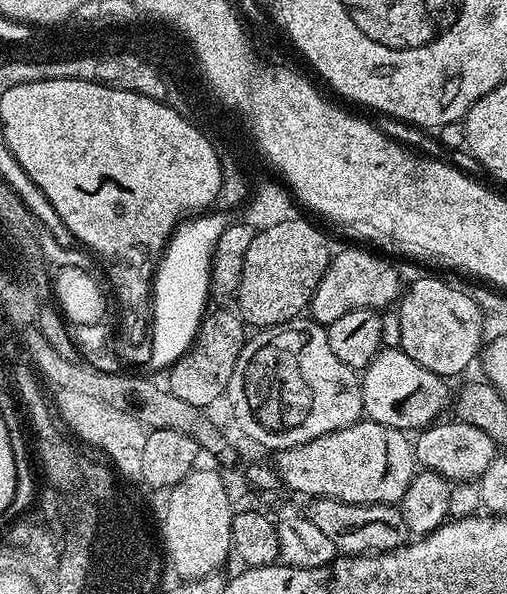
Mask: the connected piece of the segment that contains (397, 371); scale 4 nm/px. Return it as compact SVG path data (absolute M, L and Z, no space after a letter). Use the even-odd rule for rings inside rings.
M400 347L382 348L360 374L359 380L364 416L387 427L420 431L434 424L442 416L440 413L444 411L445 404L451 401L451 389L449 393L445 386L448 385L446 378L427 371L427 367L419 367L419 363L415 363L415 359L411 359L411 355L407 355Z

